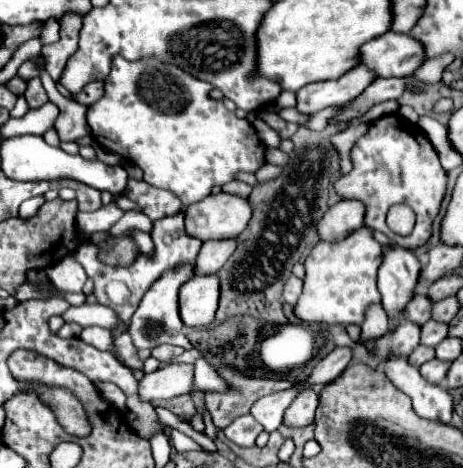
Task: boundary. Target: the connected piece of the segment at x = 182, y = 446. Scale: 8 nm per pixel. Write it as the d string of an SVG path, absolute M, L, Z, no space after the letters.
M171 428L171 430L170 435L172 437L172 443L178 452L203 450L202 447L190 437L181 433L177 429Z

